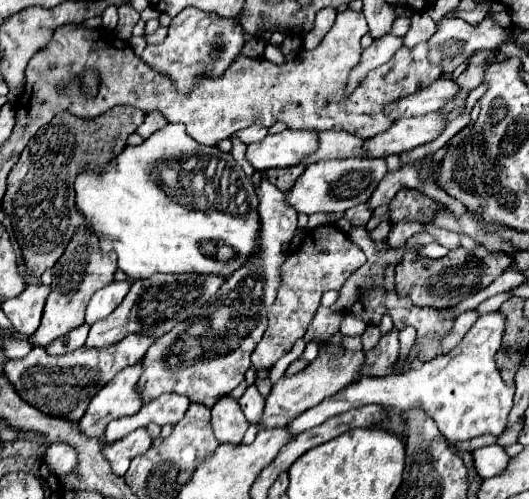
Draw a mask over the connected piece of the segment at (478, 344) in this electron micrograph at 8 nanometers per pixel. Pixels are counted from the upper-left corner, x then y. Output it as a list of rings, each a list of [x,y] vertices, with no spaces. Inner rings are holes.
[[[499,310],[479,316],[479,320],[471,326],[465,338],[447,354],[435,356],[431,362],[423,362],[421,368],[405,372],[405,374],[389,374],[383,378],[367,378],[363,376],[359,382],[347,386],[339,394],[325,398],[319,406],[297,416],[289,430],[291,434],[301,434],[313,426],[319,426],[327,418],[365,406],[379,404],[385,408],[409,410],[419,408],[427,416],[431,416],[439,428],[439,432],[447,438],[449,444],[473,440],[483,434],[499,436],[505,430],[507,414],[513,406],[513,386],[505,386],[499,376],[499,368],[495,364],[495,352],[501,348],[503,334],[503,314]]]

